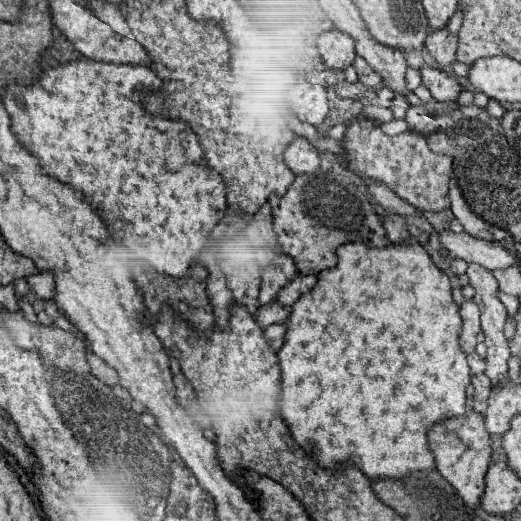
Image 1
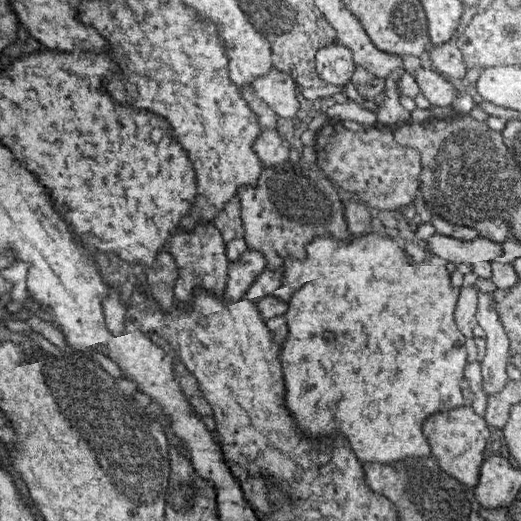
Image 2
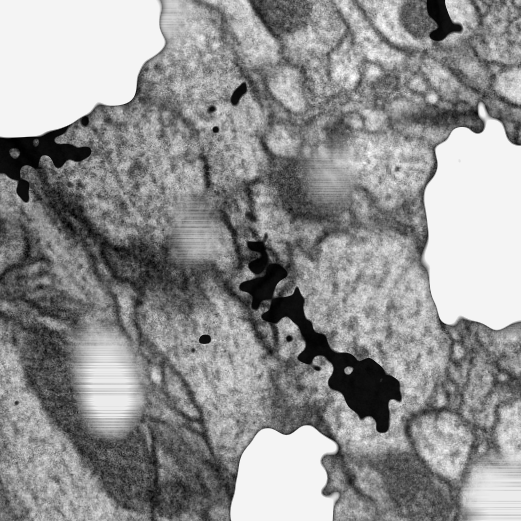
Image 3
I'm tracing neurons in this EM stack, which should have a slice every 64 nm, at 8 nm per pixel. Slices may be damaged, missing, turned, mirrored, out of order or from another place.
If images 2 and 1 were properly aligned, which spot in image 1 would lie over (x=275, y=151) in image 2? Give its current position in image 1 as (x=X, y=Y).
(x=303, y=155)

